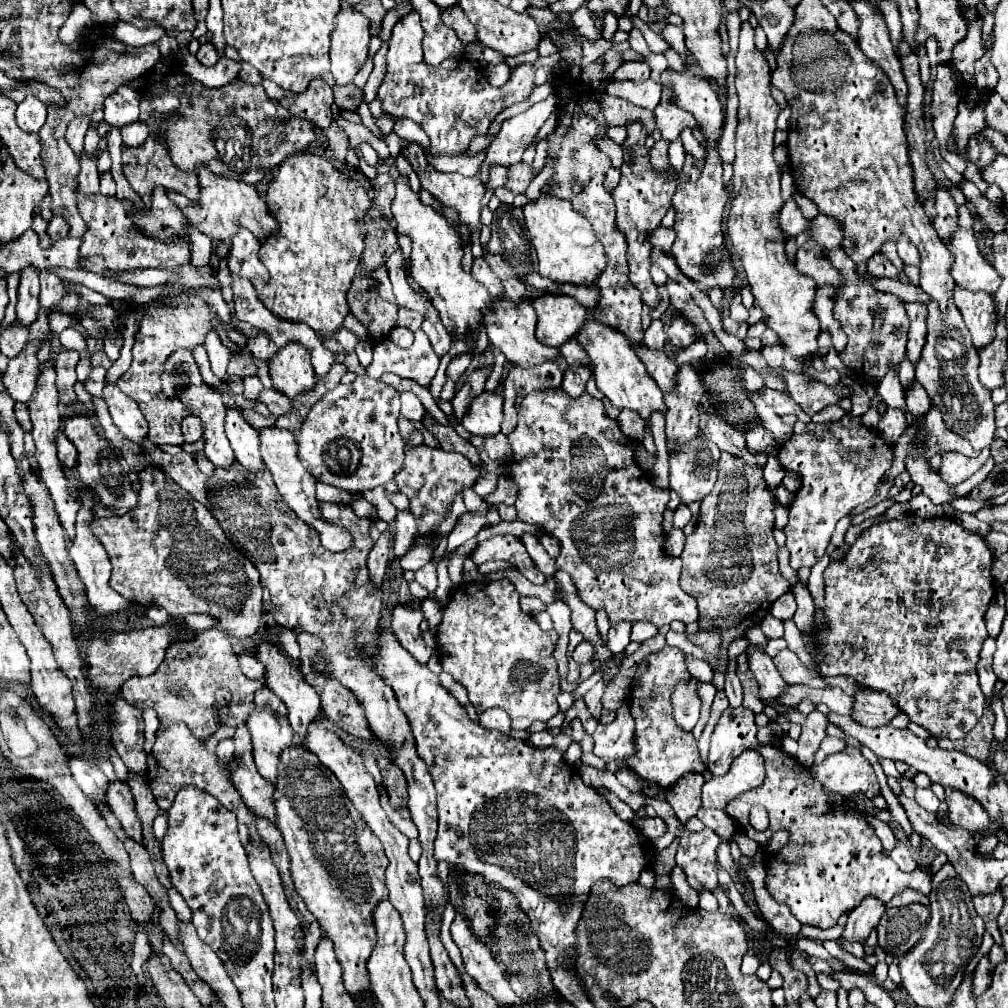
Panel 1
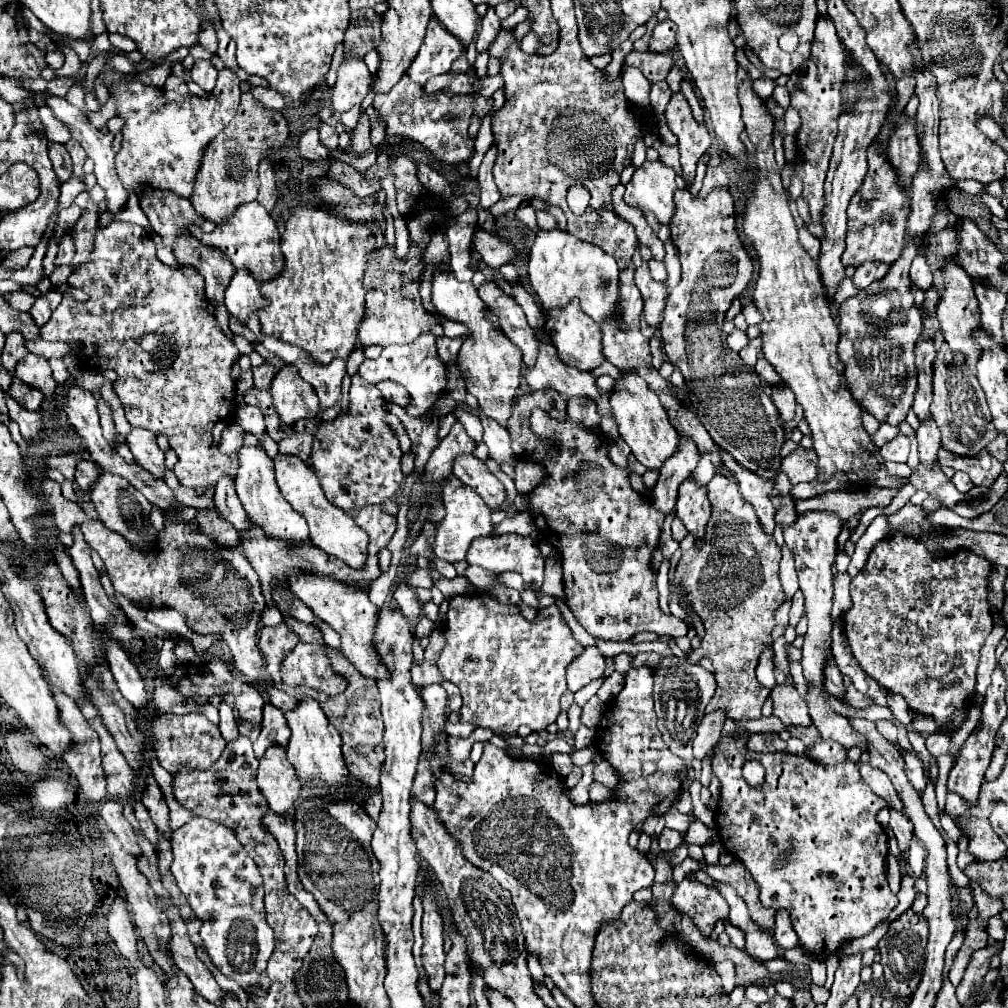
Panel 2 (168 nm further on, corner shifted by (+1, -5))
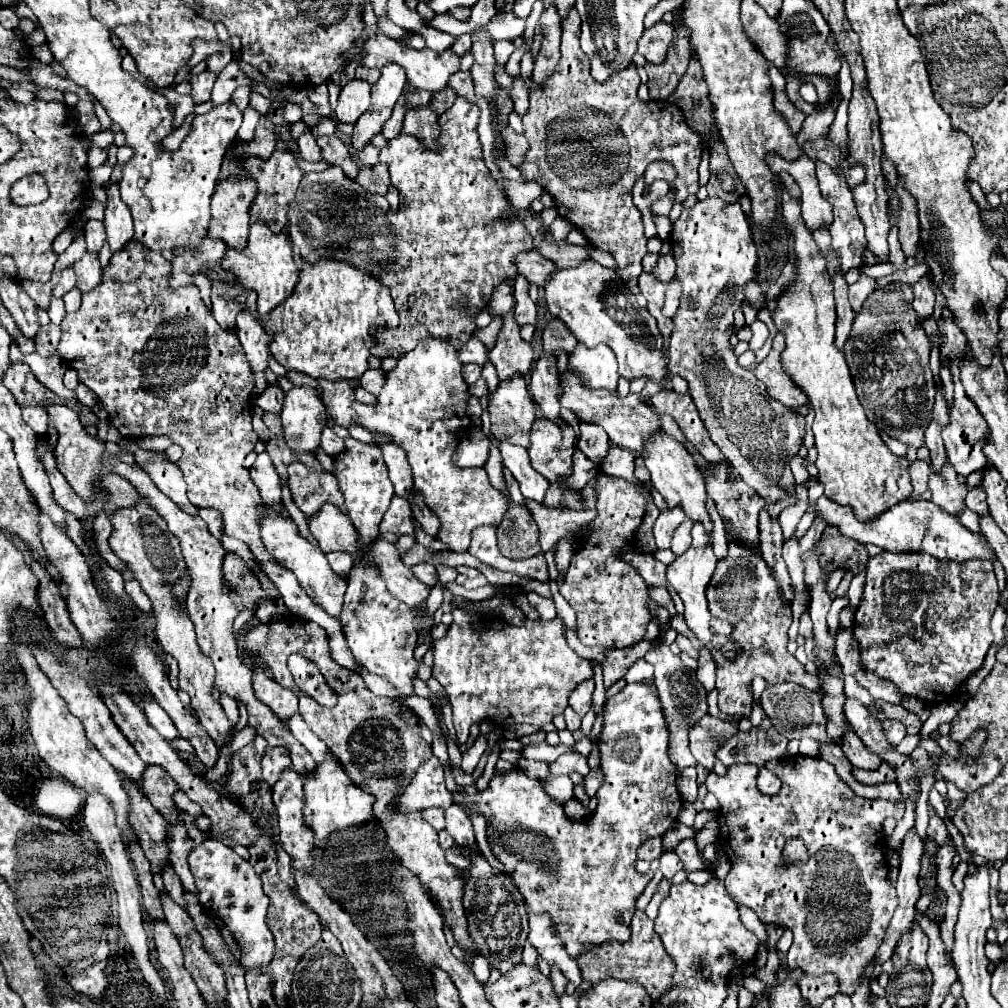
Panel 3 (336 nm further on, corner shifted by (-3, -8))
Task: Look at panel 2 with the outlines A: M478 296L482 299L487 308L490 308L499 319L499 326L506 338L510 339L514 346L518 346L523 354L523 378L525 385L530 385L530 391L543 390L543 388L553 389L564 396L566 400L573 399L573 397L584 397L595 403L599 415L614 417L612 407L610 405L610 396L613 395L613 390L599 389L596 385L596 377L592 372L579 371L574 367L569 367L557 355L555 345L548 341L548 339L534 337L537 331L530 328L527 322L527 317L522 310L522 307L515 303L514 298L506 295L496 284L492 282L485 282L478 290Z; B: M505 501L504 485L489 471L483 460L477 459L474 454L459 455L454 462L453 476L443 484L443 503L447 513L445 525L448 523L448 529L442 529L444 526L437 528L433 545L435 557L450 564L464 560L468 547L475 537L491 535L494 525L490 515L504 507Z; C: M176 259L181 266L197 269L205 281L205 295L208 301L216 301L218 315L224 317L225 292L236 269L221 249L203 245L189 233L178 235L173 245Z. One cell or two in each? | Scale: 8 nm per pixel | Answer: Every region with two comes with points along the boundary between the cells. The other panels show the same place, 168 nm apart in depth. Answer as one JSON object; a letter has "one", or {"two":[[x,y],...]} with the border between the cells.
{"A":{"two":[[539,339],[538,352],[534,362],[529,367],[524,368]]},"B":{"two":[[453,476],[468,485],[492,511]]},"C":"one"}

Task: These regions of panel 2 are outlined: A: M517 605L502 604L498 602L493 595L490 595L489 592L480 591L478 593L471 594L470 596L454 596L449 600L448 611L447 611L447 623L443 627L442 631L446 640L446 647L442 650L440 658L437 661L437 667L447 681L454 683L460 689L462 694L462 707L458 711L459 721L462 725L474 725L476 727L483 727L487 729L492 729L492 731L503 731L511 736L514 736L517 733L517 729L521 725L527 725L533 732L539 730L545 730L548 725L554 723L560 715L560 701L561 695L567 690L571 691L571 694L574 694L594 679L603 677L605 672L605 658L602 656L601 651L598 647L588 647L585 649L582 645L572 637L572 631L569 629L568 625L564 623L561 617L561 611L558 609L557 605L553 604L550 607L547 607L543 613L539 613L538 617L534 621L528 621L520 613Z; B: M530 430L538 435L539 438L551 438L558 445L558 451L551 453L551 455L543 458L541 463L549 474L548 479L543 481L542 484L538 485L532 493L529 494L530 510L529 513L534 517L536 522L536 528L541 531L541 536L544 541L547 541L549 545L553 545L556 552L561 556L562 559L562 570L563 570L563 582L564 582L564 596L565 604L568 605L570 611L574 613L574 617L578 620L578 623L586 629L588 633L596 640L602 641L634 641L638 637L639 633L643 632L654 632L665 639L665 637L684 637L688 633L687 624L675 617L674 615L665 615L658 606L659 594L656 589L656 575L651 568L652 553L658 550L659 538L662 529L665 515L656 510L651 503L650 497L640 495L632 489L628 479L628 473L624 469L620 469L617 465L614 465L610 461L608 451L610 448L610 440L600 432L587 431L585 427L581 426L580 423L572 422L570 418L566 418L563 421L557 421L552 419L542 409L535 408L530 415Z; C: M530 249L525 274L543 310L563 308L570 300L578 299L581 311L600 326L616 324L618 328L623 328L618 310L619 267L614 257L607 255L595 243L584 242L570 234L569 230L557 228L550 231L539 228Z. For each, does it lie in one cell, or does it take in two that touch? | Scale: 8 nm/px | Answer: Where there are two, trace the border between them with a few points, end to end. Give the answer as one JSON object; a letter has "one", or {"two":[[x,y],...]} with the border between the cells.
{"A":{"two":[[584,648],[566,668],[567,689]]},"B":"one","C":"one"}

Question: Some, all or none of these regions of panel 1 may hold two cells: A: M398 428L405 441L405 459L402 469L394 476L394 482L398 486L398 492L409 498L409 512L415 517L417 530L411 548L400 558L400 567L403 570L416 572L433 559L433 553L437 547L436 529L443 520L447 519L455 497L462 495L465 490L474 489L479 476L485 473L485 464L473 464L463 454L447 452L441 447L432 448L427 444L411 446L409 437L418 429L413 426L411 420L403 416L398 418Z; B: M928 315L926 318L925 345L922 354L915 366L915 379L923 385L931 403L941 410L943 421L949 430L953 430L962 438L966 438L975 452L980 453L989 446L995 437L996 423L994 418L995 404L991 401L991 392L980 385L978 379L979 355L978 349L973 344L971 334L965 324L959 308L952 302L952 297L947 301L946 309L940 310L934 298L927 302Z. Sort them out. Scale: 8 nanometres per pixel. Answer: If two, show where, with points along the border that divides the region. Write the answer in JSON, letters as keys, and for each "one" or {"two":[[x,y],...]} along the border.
{"A":"one","B":"one"}

